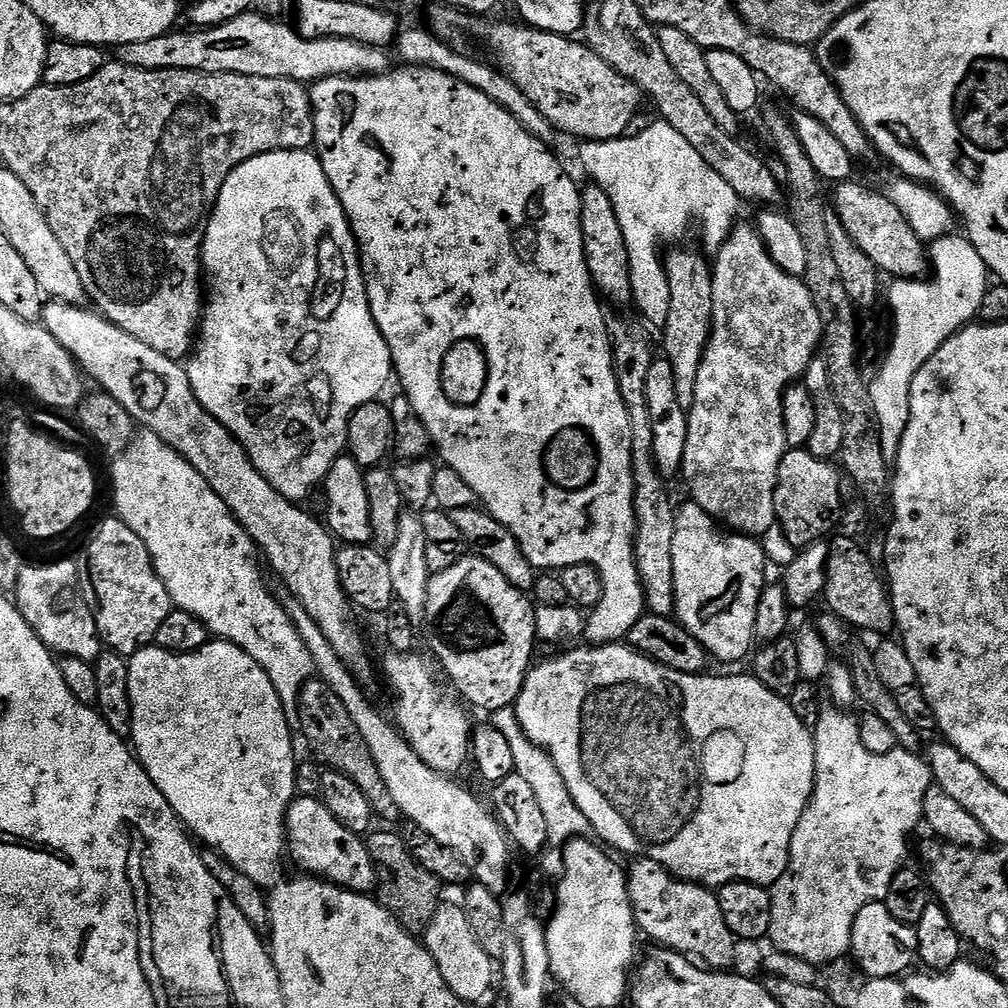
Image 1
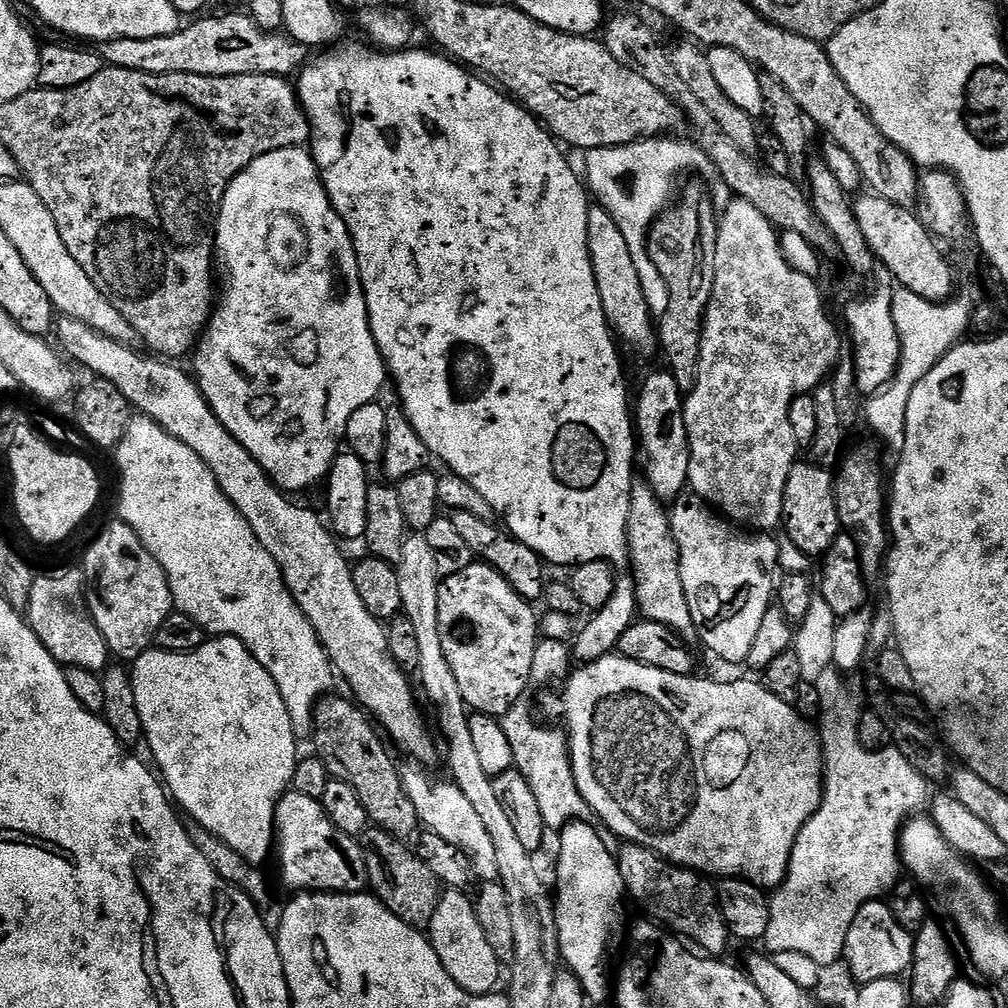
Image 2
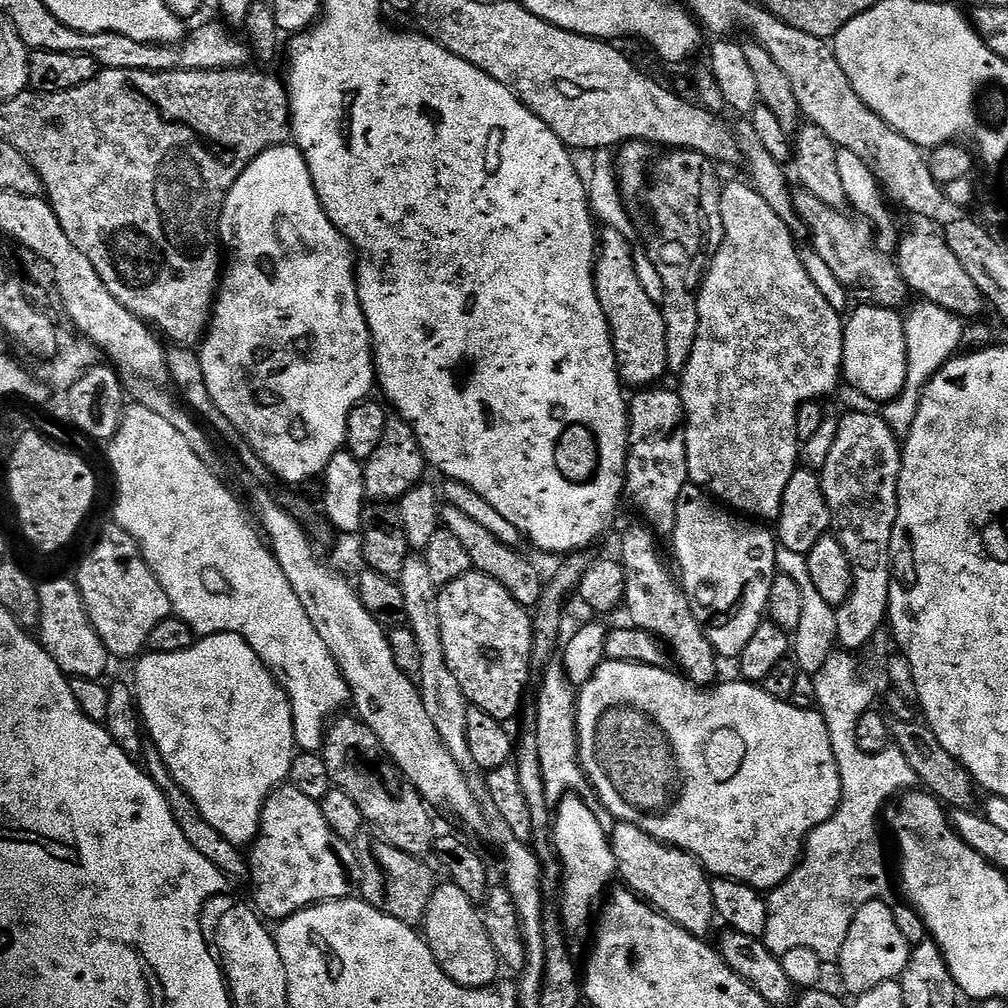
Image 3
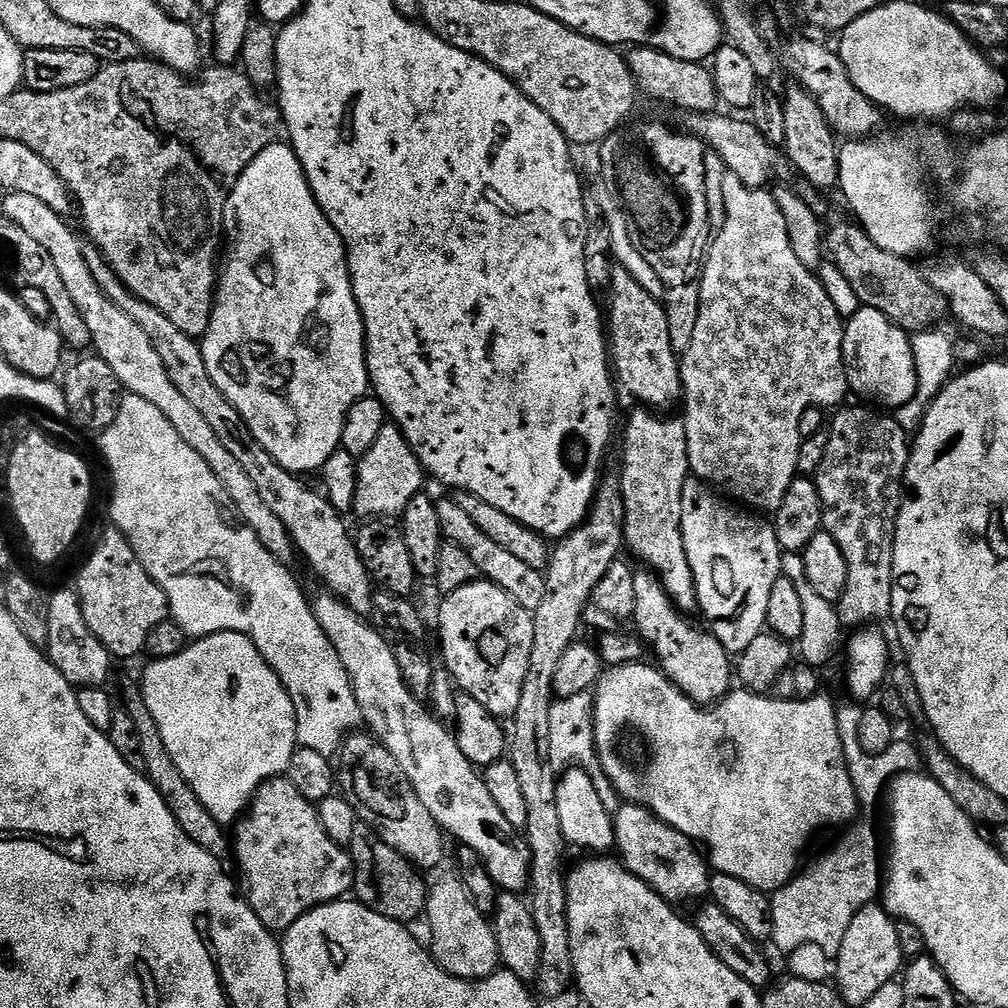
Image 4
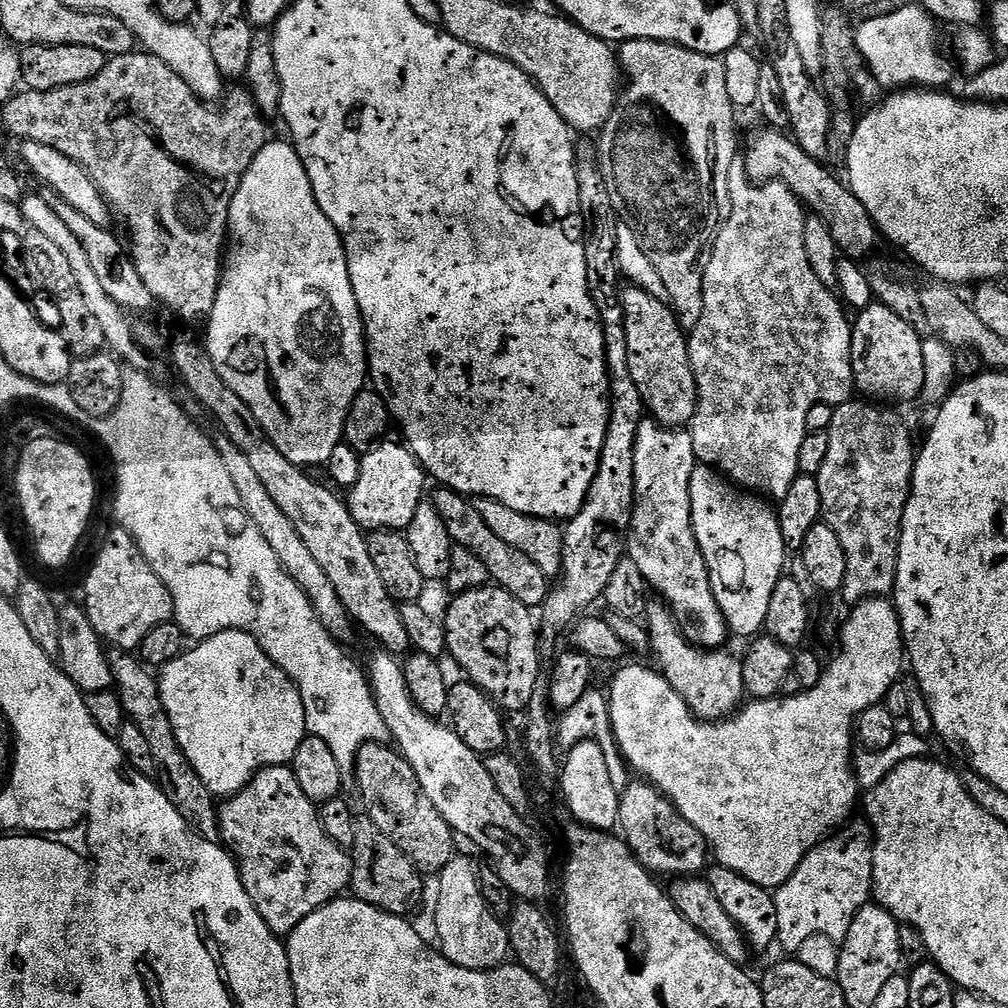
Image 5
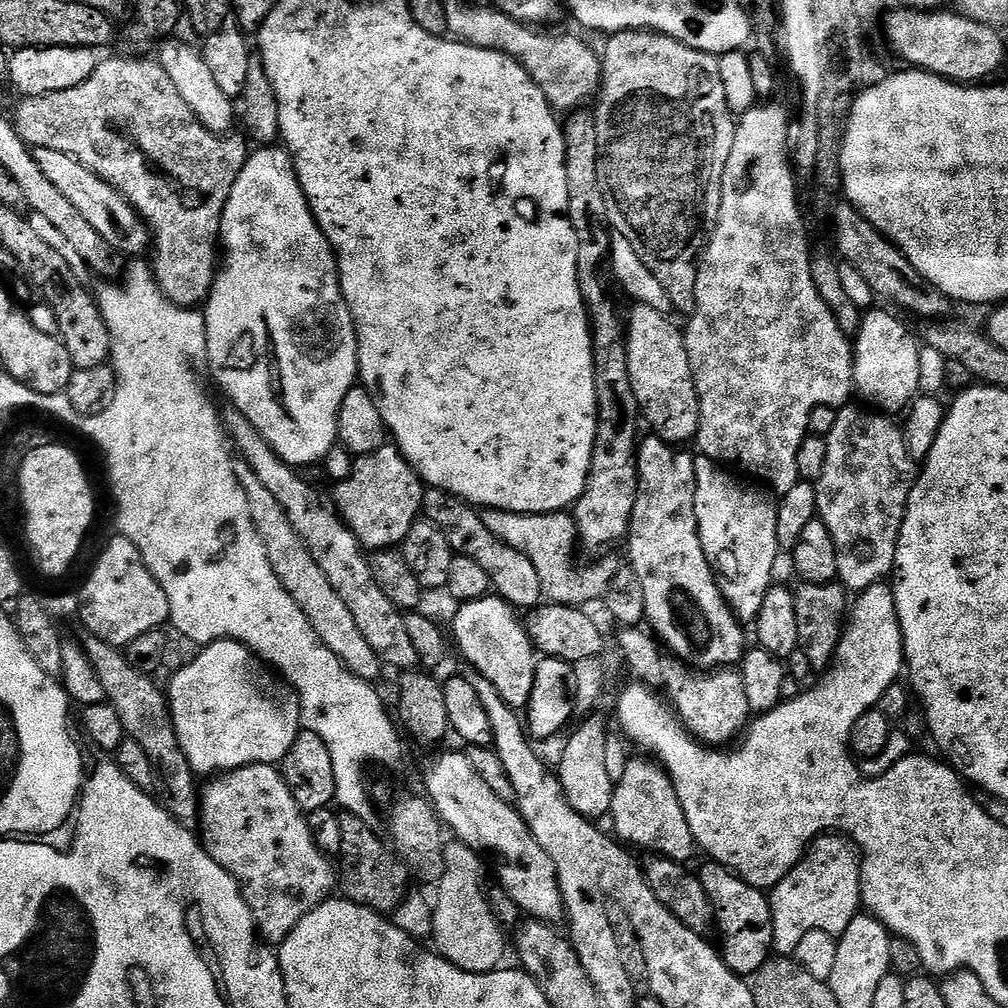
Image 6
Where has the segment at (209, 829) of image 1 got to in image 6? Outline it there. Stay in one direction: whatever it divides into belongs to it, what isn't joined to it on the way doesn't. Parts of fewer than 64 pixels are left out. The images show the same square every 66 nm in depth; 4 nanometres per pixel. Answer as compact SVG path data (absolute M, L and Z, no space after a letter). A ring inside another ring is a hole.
M215 640L212 644L203 645L197 652L200 653L185 668L178 669L166 685L172 728L192 770L196 774L223 774L251 764L276 766L283 762L302 731L299 696L239 640Z

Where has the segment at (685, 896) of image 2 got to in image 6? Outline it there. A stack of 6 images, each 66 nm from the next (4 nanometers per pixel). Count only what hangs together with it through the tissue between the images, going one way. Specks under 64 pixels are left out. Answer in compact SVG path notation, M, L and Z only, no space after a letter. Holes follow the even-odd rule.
M648 758L640 759L644 760L630 761L614 784L610 821L616 827L615 835L633 849L645 848L652 852L648 854L665 860L688 862L698 845L692 837L676 791L672 789L672 781L659 763Z

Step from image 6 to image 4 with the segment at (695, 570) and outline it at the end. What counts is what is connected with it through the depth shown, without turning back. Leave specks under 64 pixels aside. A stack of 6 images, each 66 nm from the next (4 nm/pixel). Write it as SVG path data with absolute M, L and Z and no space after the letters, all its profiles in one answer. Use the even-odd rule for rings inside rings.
M636 406L636 409L628 416L628 425L624 428L624 469L618 472L620 479L621 494L624 496L624 543L627 551L632 551L638 559L641 560L641 565L647 566L651 571L655 572L660 577L662 586L670 594L670 598L675 602L677 608L685 614L692 614L697 611L698 605L696 602L696 583L694 582L694 574L690 570L690 562L686 558L686 550L684 549L684 539L682 538L682 486L686 486L686 482L690 478L690 469L688 466L688 439L686 438L686 426L683 419L676 420L672 414L661 414L659 411L653 410L647 406Z

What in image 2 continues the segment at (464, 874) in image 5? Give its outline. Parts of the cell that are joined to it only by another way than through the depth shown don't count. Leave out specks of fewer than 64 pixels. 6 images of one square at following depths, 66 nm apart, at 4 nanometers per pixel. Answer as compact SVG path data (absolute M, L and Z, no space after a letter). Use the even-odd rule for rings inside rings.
M445 891L434 910L434 918L428 923L426 935L432 941L442 966L446 966L446 974L450 974L450 978L454 978L462 990L475 996L487 996L497 991L502 960L479 925L475 903L466 897L463 891Z

